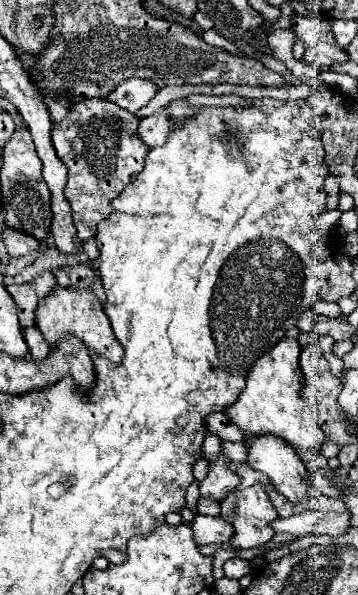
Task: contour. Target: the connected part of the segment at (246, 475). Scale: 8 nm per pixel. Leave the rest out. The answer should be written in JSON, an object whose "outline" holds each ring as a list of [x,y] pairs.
{"outline":[[[233,463],[233,469],[235,469],[235,471],[239,473],[239,477],[241,477],[241,483],[239,483],[241,489],[245,489],[245,487],[249,487],[249,485],[255,485],[255,483],[269,483],[263,473],[257,473],[257,471],[255,471],[253,467],[249,467],[247,463]]]}

